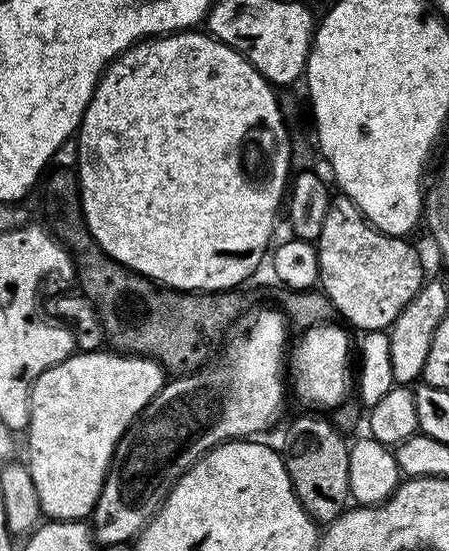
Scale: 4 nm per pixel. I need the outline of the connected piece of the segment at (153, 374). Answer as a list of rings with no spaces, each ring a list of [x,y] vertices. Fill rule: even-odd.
[[[109,349],[99,351],[82,351],[74,353],[61,363],[48,367],[34,381],[32,391],[29,394],[29,426],[27,435],[29,435],[29,459],[27,466],[30,471],[31,479],[34,481],[35,491],[38,493],[38,501],[41,506],[42,514],[50,520],[56,521],[76,521],[88,518],[97,504],[97,498],[101,492],[101,486],[105,483],[105,474],[109,472],[109,464],[113,461],[113,454],[117,448],[117,443],[123,437],[123,433],[130,425],[138,413],[161,392],[161,388],[167,382],[167,375],[161,372],[161,367],[157,364],[158,360],[153,357],[146,357],[136,353],[114,353]]]

